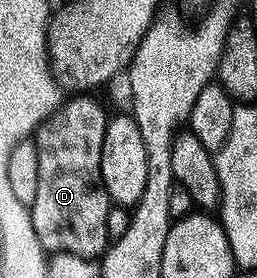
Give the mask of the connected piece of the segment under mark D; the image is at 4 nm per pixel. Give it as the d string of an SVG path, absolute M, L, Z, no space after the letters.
M74 95L69 98L71 101L63 100L49 117L46 117L38 124L38 128L32 134L32 140L36 143L36 155L40 159L40 188L36 190L36 199L28 208L30 218L32 219L32 227L36 231L36 239L40 239L43 249L50 255L55 253L71 253L72 255L98 259L101 258L108 248L108 215L112 208L112 202L102 182L102 172L100 171L100 151L104 151L104 131L106 130L108 112L106 113L105 107L94 97L97 96Z

